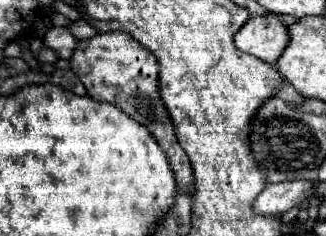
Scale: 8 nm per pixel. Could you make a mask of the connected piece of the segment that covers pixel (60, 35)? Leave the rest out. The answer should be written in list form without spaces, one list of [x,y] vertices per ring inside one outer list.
[[[51,28],[45,38],[43,38],[43,44],[47,48],[51,48],[59,58],[71,58],[75,46],[77,46],[77,38],[69,34],[67,28]]]

